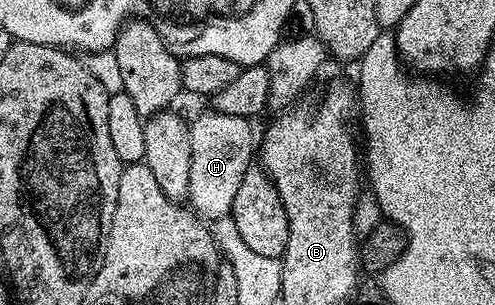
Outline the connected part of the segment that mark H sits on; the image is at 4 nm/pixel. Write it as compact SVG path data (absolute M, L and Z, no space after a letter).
M213 108L207 110L207 114L189 123L192 164L188 168L188 202L195 214L213 220L230 214L240 180L244 180L244 172L256 158L256 130L254 134L249 118L226 116Z

